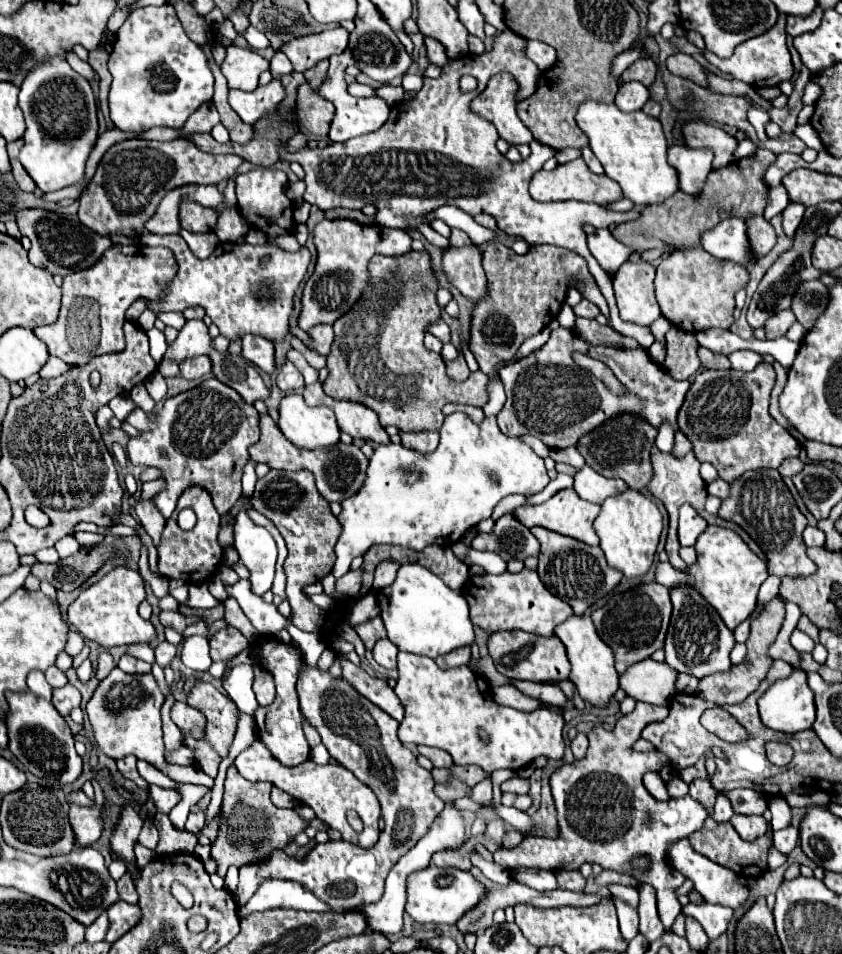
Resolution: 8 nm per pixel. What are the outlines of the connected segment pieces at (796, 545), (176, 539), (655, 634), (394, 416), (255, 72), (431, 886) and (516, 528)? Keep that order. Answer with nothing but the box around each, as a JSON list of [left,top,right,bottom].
[[718,470,816,578],[158,486,224,584],[592,580,670,674],[324,250,488,432],[222,46,270,92],[406,866,486,924],[470,514,540,562]]

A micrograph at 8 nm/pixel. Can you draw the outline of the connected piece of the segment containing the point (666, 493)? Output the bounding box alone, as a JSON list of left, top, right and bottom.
[648,452,706,572]

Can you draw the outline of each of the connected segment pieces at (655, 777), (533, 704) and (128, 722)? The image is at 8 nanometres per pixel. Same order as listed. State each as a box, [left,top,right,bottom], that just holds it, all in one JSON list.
[[644,772,670,800],[492,684,546,712],[86,668,164,768]]

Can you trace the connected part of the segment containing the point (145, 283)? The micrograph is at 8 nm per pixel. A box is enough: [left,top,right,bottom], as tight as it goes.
[32,244,176,364]

